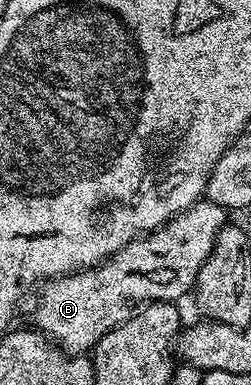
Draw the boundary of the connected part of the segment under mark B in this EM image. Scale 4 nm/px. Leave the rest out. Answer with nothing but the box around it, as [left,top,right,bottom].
[35,198,226,354]

